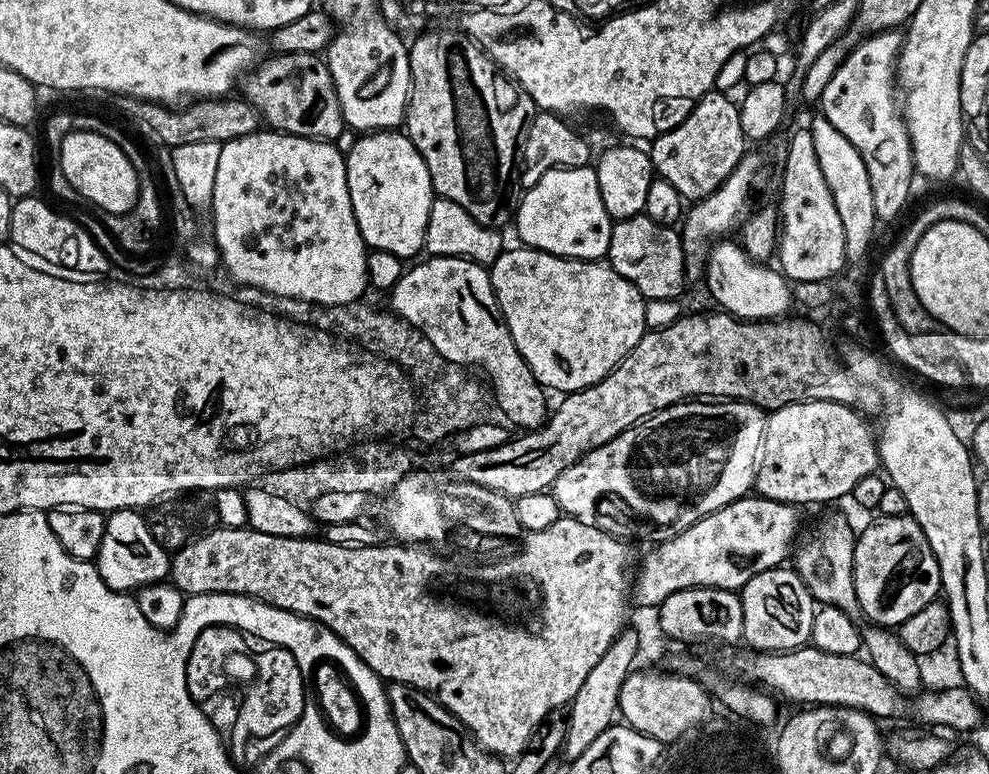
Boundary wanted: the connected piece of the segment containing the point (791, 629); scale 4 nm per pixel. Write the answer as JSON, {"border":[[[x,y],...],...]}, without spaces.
{"border":[[[781,566],[754,574],[746,586],[739,589],[742,602],[743,643],[757,652],[789,652],[805,647],[812,639],[817,605],[810,590],[796,573],[795,567]]]}

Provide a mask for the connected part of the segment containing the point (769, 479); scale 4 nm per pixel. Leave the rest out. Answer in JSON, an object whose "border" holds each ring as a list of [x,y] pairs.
{"border":[[[807,400],[771,409],[764,421],[764,443],[756,465],[755,495],[793,506],[828,504],[843,496],[851,497],[854,486],[881,467],[874,428],[864,420],[867,419],[856,409],[829,400]]]}

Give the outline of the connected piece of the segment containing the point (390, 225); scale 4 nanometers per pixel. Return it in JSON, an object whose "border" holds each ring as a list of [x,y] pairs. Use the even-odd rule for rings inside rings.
{"border":[[[400,130],[365,132],[355,138],[344,161],[350,202],[365,245],[401,258],[419,257],[434,199],[430,170],[426,170],[422,154],[418,154],[412,139]]]}

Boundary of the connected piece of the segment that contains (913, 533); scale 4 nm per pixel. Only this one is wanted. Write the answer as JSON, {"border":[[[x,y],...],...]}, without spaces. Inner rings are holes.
{"border":[[[907,514],[876,518],[864,533],[859,533],[852,577],[860,612],[868,615],[873,625],[889,630],[899,629],[906,618],[918,614],[922,606],[942,592],[934,550],[930,550],[930,542],[926,542],[918,522]]]}

